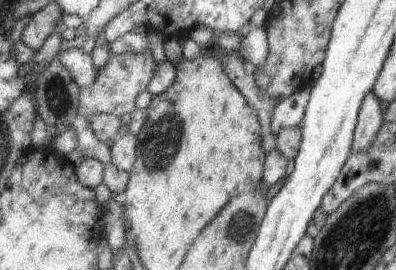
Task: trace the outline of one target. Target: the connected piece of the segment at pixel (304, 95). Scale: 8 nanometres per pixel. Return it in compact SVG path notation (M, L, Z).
M311 85L305 86L293 96L278 102L271 118L271 134L277 136L281 130L296 127L302 122L310 98L310 89Z

